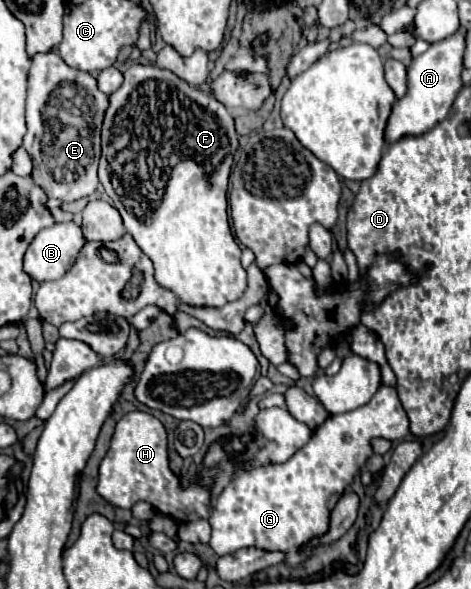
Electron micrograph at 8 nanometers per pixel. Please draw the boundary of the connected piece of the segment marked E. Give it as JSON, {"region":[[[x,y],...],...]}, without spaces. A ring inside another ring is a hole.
{"region":[[[58,53],[36,55],[32,59],[32,67],[28,73],[28,99],[26,99],[28,131],[24,135],[24,147],[26,147],[28,155],[32,157],[34,181],[50,197],[58,197],[64,203],[70,203],[70,201],[90,195],[96,189],[96,185],[98,185],[96,167],[98,167],[98,155],[100,155],[98,135],[100,135],[102,115],[106,111],[106,99],[108,97],[102,95],[102,91],[98,91],[96,79],[90,73],[68,67]]]}

